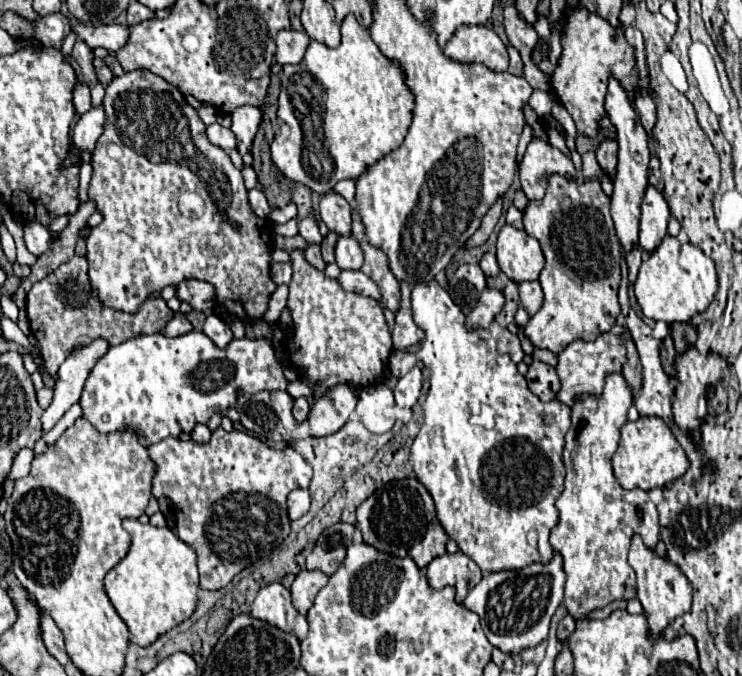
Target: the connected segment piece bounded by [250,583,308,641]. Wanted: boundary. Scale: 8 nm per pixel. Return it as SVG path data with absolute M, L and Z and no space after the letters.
M280 583L266 585L258 591L254 603L252 603L252 617L268 621L270 625L288 631L296 635L300 641L308 633L308 621L304 615L300 615L290 601L290 591L282 587Z

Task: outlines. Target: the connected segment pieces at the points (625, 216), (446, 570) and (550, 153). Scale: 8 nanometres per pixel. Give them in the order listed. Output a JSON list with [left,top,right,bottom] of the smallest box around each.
[[604,77,648,253],[426,551,482,603],[518,137,576,201]]

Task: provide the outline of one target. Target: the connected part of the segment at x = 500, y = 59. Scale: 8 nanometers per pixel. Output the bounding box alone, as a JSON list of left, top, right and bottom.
[444,25,508,71]

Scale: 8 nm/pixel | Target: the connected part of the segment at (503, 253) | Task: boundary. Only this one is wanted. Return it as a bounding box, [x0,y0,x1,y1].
[496,225,544,281]

